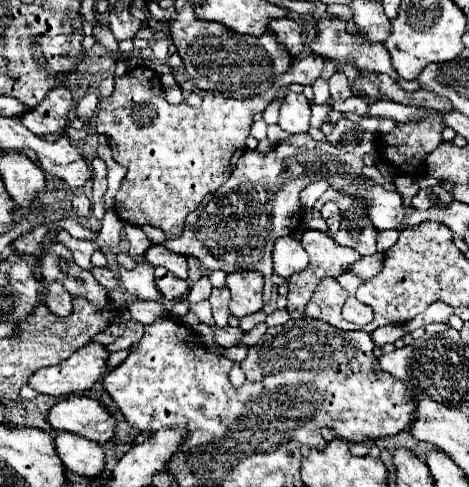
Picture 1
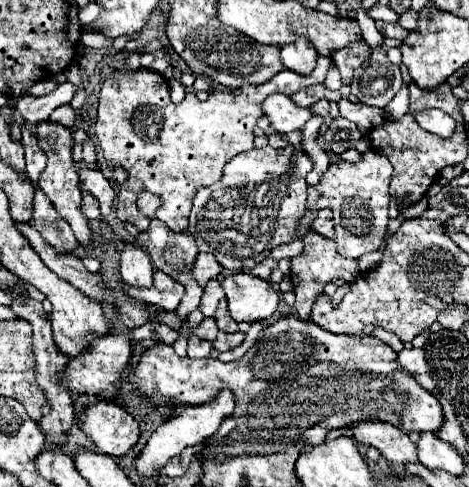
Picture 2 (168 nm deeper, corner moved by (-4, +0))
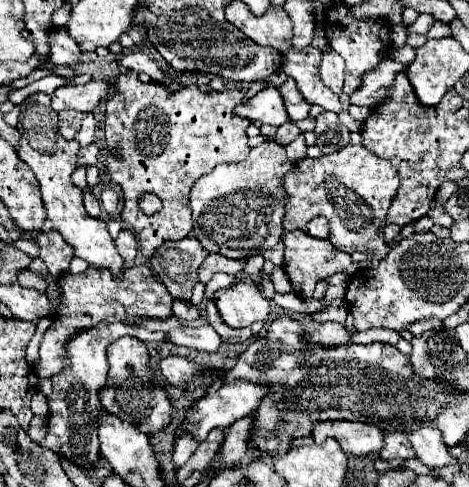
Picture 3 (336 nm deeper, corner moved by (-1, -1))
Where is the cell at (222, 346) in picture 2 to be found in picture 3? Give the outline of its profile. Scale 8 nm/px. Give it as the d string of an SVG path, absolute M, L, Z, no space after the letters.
M210 325L182 327L182 329L170 331L168 335L170 335L170 341L176 345L186 345L186 347L192 347L198 351L208 351L208 353L214 353L222 345L222 339Z

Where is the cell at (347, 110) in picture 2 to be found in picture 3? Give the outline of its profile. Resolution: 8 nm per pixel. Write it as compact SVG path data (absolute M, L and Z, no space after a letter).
M290 47L284 53L282 71L296 81L300 93L308 103L320 105L326 111L340 113L342 105L338 95L326 89L326 85L320 79L320 57L322 57L322 51L316 47L306 47L306 49Z

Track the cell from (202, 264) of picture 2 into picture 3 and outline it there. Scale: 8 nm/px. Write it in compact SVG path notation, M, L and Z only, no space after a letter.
M210 253L208 257L206 257L206 261L202 263L202 267L200 267L200 283L208 283L210 279L212 279L212 275L214 273L228 273L228 275L238 275L240 271L242 271L242 267L244 267L244 259L228 259L228 257L222 257L222 255L218 255L218 253Z

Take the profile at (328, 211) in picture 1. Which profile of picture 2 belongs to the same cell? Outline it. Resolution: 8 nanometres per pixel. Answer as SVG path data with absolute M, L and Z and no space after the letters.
M319 210L317 212L317 218L311 222L311 230L315 230L317 234L321 234L321 236L325 236L325 238L333 238L335 236L335 232L333 232L333 214L331 214L331 210Z

